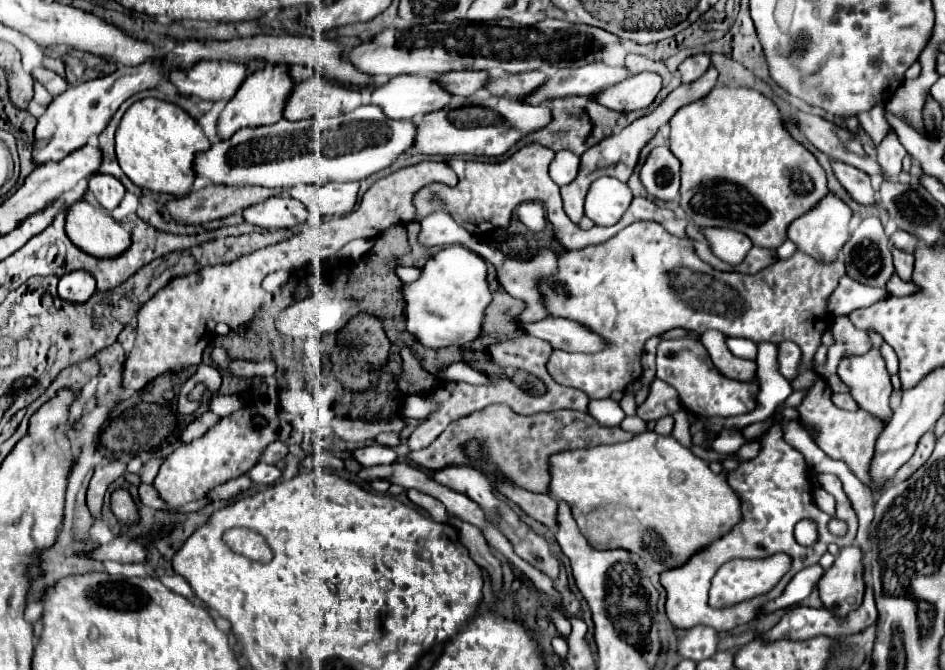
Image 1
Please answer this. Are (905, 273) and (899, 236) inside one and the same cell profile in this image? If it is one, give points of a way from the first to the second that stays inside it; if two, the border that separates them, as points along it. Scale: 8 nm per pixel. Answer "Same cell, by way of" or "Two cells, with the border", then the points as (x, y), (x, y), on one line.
Two cells, with the border (891, 245), (895, 245), (897, 248), (899, 248), (899, 250), (903, 250), (903, 252), (914, 253)

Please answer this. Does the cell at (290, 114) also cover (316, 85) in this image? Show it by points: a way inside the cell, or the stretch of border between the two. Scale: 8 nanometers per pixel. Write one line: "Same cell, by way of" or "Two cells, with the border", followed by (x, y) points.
Same cell, by way of (296, 95)

